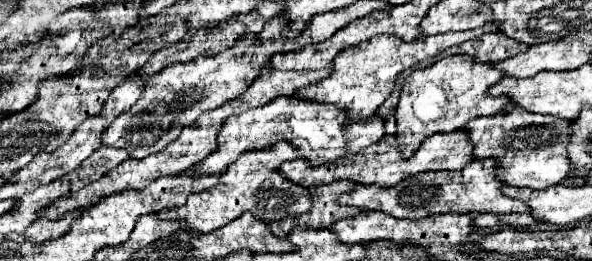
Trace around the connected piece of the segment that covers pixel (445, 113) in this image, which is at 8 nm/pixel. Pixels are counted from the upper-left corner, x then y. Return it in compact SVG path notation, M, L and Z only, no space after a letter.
M455 54L437 60L433 66L415 70L407 76L401 90L401 98L395 110L397 118L397 142L405 158L417 150L421 138L437 132L453 132L463 128L469 120L479 116L491 116L501 112L511 100L503 96L491 96L489 88L497 84L505 74L491 62L475 60L469 54Z

